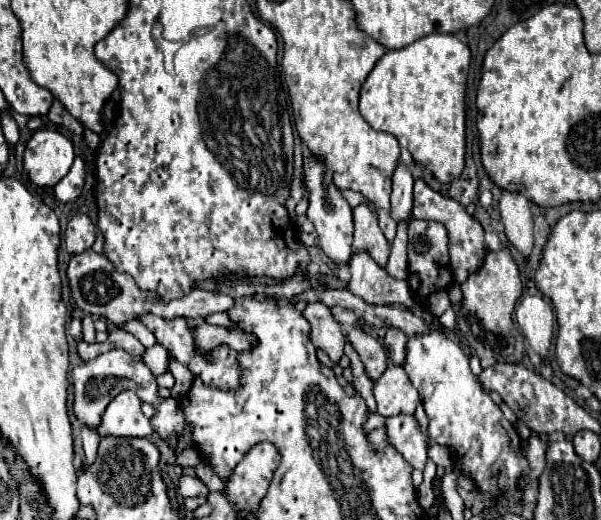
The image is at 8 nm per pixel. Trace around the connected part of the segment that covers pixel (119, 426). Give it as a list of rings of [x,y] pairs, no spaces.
[[[125,390],[117,394],[101,416],[101,424],[97,428],[99,436],[127,436],[127,438],[143,438],[153,434],[153,428],[145,414],[141,412],[141,400],[135,392]]]

